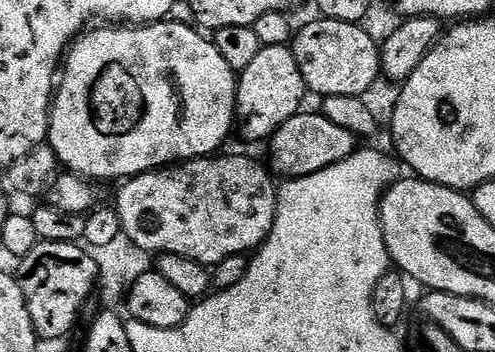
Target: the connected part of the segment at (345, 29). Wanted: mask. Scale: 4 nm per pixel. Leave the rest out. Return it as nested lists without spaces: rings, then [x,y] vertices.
[[[317,18],[311,24],[306,24],[297,29],[292,41],[296,66],[300,66],[300,74],[304,78],[307,89],[314,92],[318,98],[328,96],[360,96],[365,97],[366,91],[373,86],[382,76],[382,49],[379,41],[373,40],[362,29],[361,23],[352,20],[331,20],[329,18]]]

